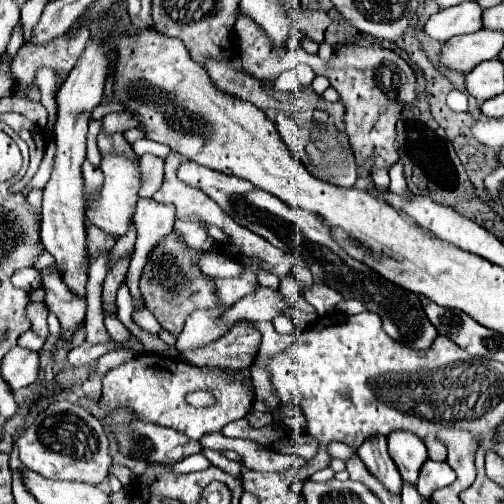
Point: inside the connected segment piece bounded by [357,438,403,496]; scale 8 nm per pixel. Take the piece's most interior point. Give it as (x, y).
(373, 452)

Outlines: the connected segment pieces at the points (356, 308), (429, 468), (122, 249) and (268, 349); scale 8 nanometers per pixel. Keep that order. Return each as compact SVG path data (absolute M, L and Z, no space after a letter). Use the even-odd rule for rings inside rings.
M341 300L337 304L337 310L345 312L345 314L357 314L357 312L363 312L365 306L359 300Z
M427 460L421 468L419 482L417 482L417 492L425 498L429 498L435 490L449 486L455 482L455 472L447 462L433 462Z
M131 220L131 224L129 225L129 230L127 231L127 234L119 238L119 240L116 241L115 246L113 246L113 249L111 249L110 251L108 269L112 268L120 257L133 251L135 243L136 243L136 230L135 225Z
M251 322L251 326L255 326L261 332L261 358L273 358L277 352L283 352L285 348L289 348L295 342L295 334L287 334L287 336L279 336L273 328L273 322Z

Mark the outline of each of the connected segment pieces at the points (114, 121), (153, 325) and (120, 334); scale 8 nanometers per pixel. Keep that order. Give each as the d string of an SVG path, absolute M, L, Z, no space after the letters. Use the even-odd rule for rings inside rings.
M113 112L103 116L103 132L125 132L138 126L138 121L127 112Z
M147 308L135 310L135 312L133 312L133 322L139 324L143 330L147 330L147 332L151 332L151 334L159 334L159 330L161 330L159 322L155 322L155 318L147 312Z
M107 316L107 318L105 318L105 330L107 330L107 334L109 334L113 340L117 340L117 342L131 338L129 330L127 330L117 318L113 318L113 316Z

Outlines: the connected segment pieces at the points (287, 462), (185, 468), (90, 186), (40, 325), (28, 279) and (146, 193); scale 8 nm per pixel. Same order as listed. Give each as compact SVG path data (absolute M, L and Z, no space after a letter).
M207 434L199 440L205 448L211 450L235 450L241 454L243 464L251 470L259 472L283 472L283 470L299 469L306 460L295 454L279 454L267 448L259 448L255 442L247 442L241 438L225 438L223 434Z
M193 454L173 466L167 466L167 468L173 468L173 472L181 472L181 474L189 474L189 472L199 472L199 470L205 470L209 468L209 460L203 456L203 454Z
M87 160L83 162L83 178L85 178L85 190L87 194L101 188L103 182L103 172L99 168L93 168L93 164L89 164Z
M33 302L27 308L27 316L31 320L31 330L47 338L47 306L43 302Z
M24 268L17 270L11 277L14 286L24 290L35 290L41 285L39 270L35 268Z
M153 154L141 158L141 172L143 172L143 186L139 190L141 198L151 198L163 184L163 158Z

